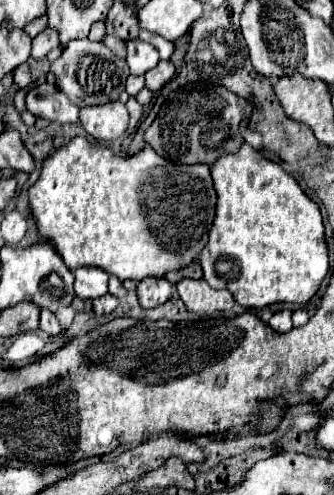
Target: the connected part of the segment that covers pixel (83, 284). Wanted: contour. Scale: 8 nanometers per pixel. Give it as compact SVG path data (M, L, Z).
M86 266L86 268L78 268L76 272L76 296L80 298L100 298L102 294L108 292L108 274L104 270Z

